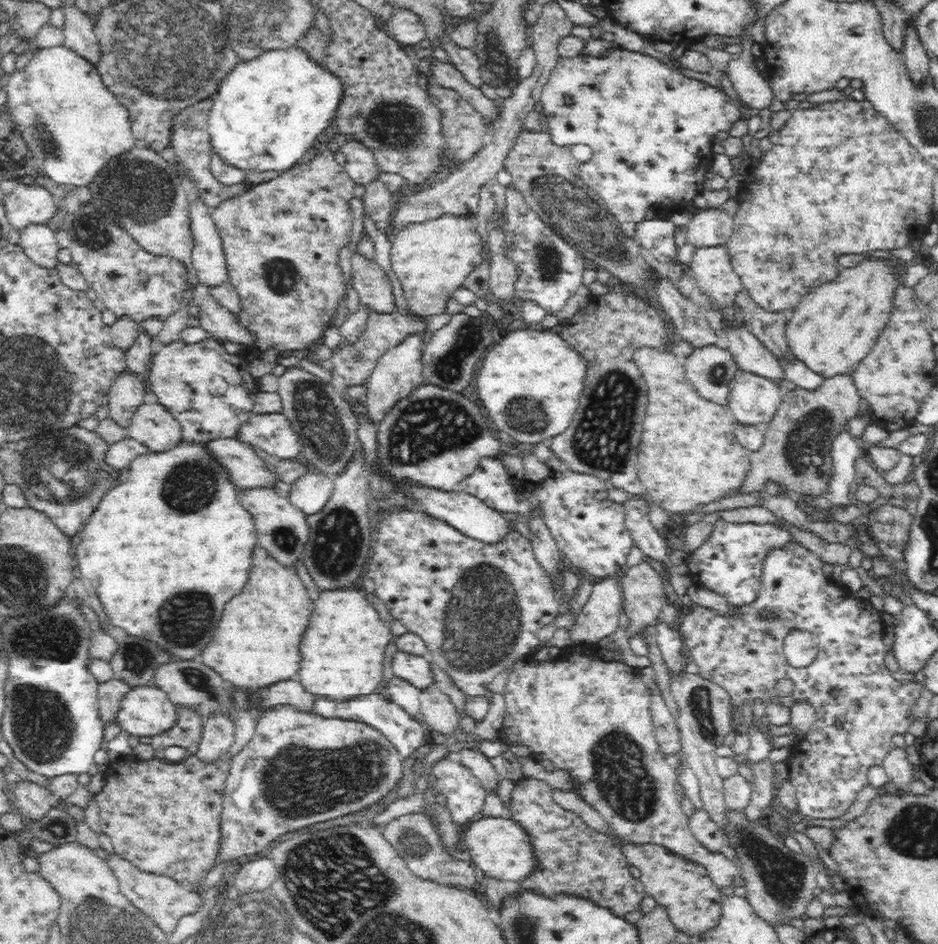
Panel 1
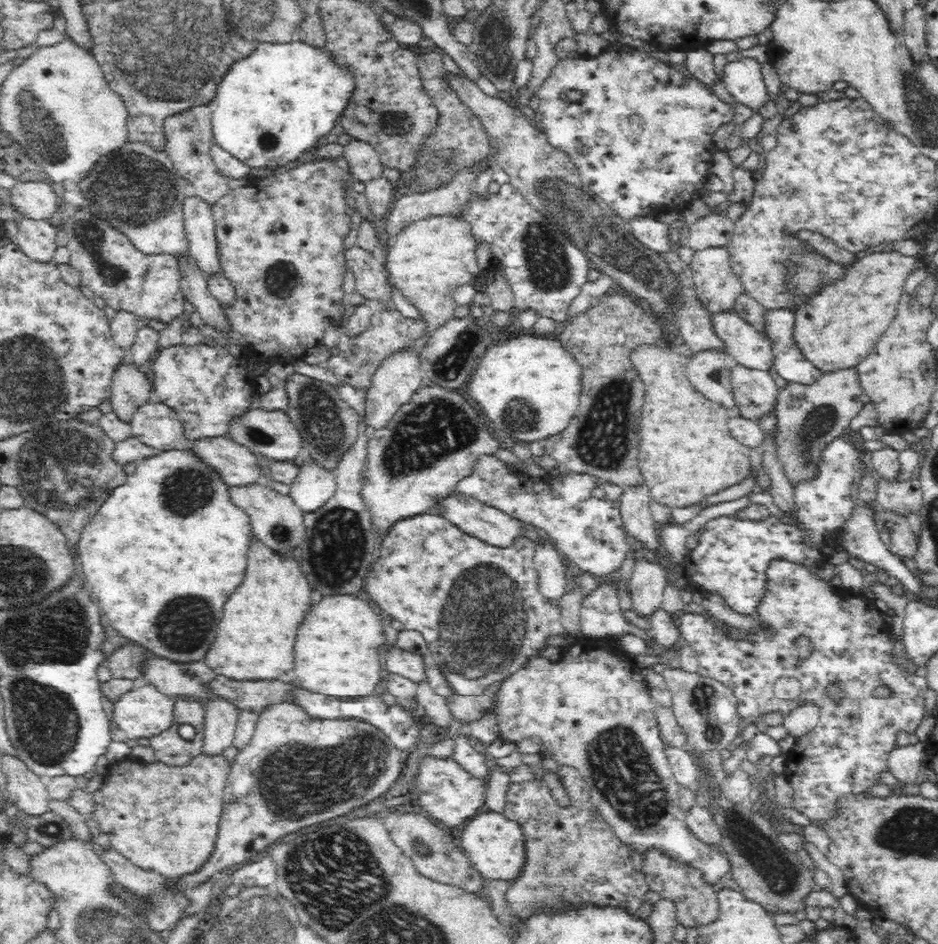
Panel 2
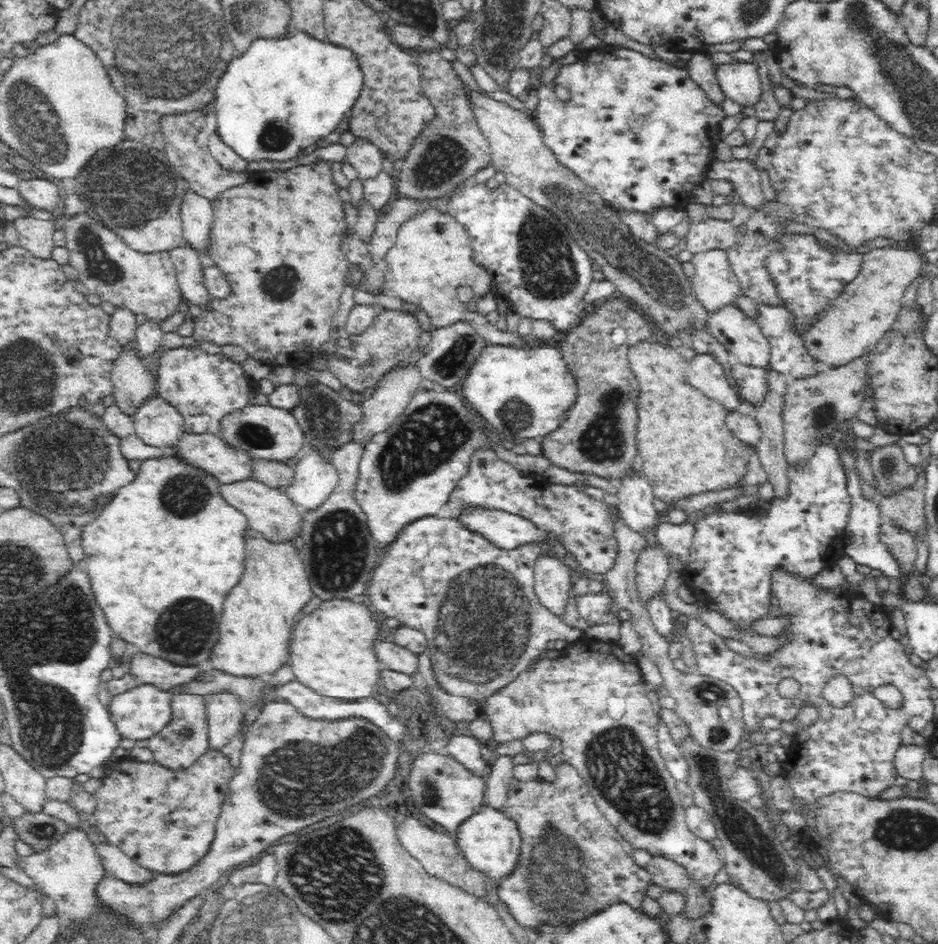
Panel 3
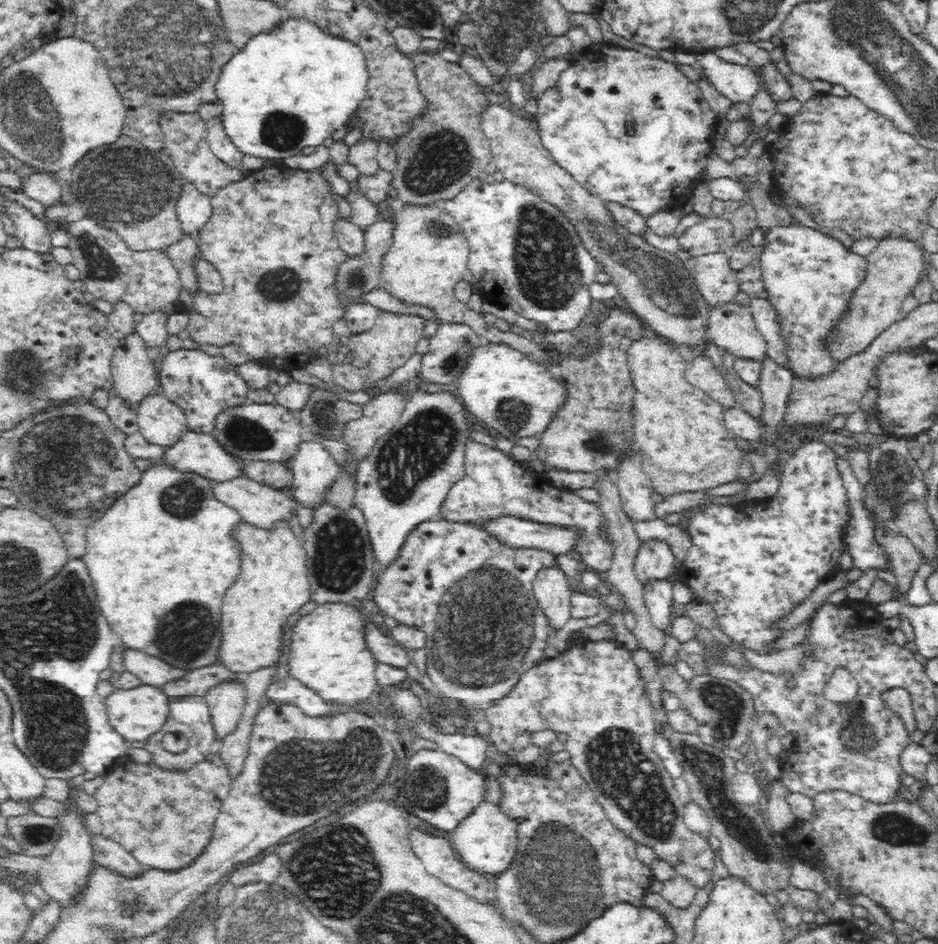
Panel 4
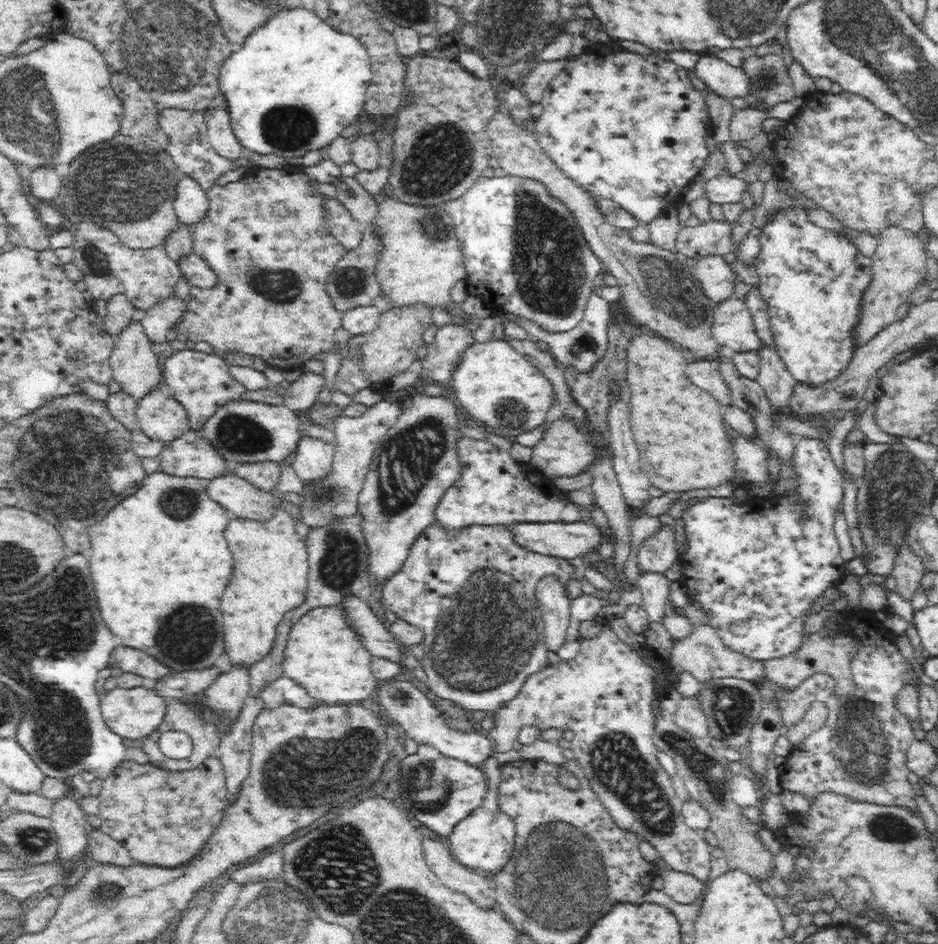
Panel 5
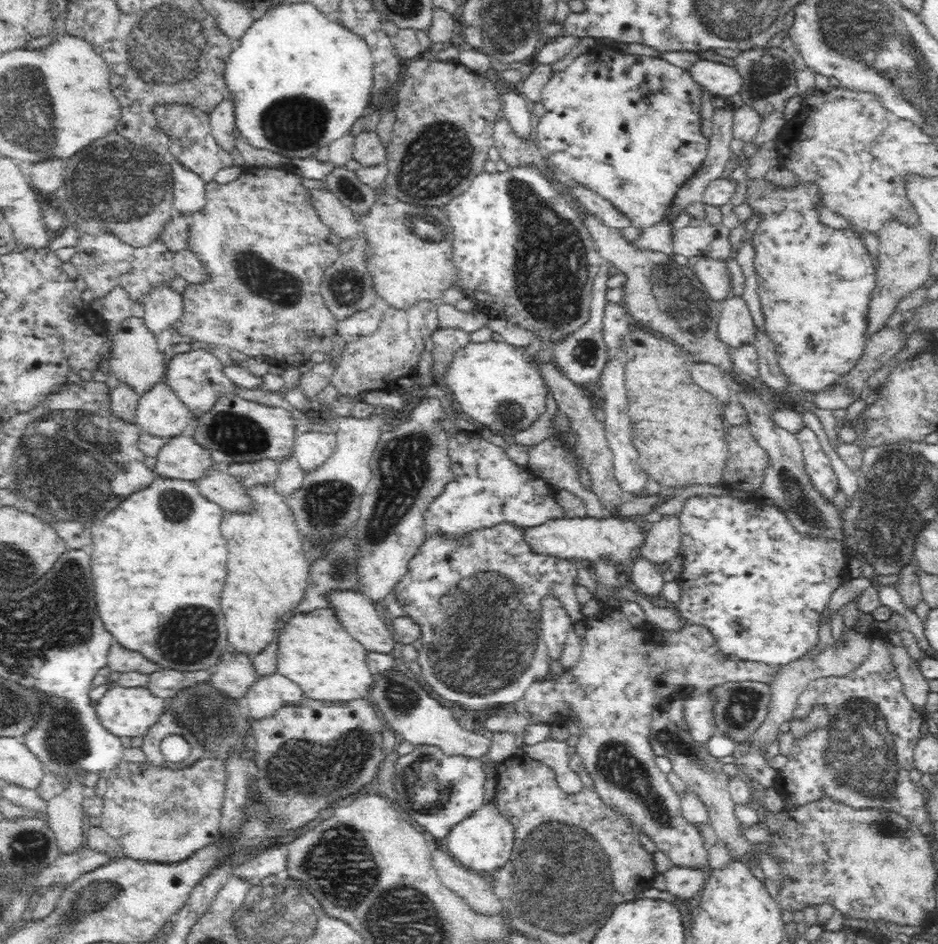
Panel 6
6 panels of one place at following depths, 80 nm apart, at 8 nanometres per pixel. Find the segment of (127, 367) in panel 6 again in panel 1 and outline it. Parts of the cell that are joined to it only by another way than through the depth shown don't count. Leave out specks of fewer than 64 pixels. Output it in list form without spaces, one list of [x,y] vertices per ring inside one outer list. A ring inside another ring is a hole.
[[[124,370],[112,379],[107,402],[109,416],[122,428],[129,428],[137,408],[144,402],[148,383],[144,376]]]

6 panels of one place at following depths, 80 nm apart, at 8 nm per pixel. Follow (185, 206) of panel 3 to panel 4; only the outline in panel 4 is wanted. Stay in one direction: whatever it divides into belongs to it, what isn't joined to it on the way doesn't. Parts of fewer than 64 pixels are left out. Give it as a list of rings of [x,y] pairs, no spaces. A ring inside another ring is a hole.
[[[181,182],[179,197],[175,201],[175,212],[184,233],[196,235],[199,228],[210,218],[211,200],[198,190],[192,182]]]

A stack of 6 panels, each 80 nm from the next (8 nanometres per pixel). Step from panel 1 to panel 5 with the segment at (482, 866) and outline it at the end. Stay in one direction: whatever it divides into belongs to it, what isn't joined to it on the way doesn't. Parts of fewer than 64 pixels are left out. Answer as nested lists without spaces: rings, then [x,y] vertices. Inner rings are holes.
[[[488,757],[483,764],[487,775],[487,791],[484,794],[484,802],[473,810],[464,820],[461,820],[453,831],[447,836],[449,851],[462,865],[476,870],[497,873],[513,854],[515,843],[514,821],[504,814],[497,801],[499,783],[501,780],[501,765],[493,757]]]

